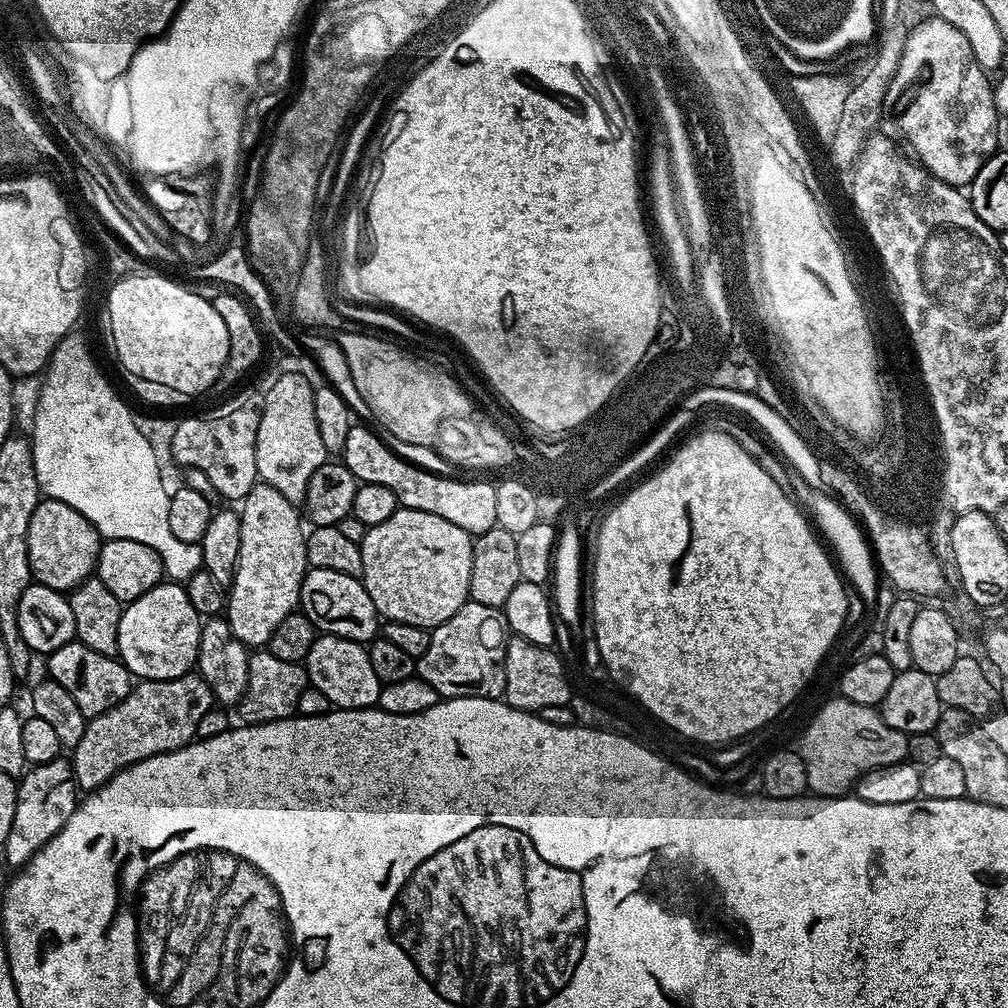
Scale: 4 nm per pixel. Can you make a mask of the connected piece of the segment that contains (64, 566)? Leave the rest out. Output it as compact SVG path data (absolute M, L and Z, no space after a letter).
M41 499L30 518L28 557L35 583L50 586L56 592L71 593L96 571L102 537L96 527L66 502Z

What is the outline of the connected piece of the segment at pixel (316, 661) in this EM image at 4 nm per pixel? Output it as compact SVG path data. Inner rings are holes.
M327 634L317 635L314 646L310 646L306 667L309 685L322 690L322 694L326 694L326 698L330 698L337 709L379 705L382 685L378 674L374 674L374 666L370 666L367 647L361 641Z

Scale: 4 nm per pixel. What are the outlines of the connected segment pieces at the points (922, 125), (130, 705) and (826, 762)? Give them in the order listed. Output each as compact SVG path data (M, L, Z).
M926 18L921 19L920 32L914 32L916 36L912 35L909 31L908 37L912 39L912 44L906 44L908 47L908 52L928 52L928 60L932 60L931 68L926 70L926 76L929 77L928 85L924 88L924 93L905 110L900 116L900 128L904 131L904 136L908 139L908 144L913 148L911 151L914 153L915 159L919 163L923 164L933 176L938 177L940 180L945 180L947 184L953 186L968 186L971 185L972 179L976 177L984 161L992 155L993 152L997 151L998 144L996 144L996 119L998 119L998 113L996 111L996 103L992 97L994 91L993 85L988 84L989 73L985 69L981 68L980 64L975 60L974 52L966 46L965 38L962 31L956 29L950 24L939 18L931 18L932 20L927 20Z
M199 674L179 676L173 680L140 680L117 708L111 708L101 716L93 716L85 723L82 742L78 742L78 746L70 752L77 785L81 789L88 788L84 790L95 790L117 776L122 768L128 768L139 760L185 748L197 739L198 722L213 707L214 697L210 686Z
M832 698L828 701L831 707L821 713L820 719L815 719L812 730L808 732L807 745L804 747L807 753L804 765L809 793L818 796L842 796L851 793L856 781L870 770L901 763L907 757L908 736L890 727L876 708L867 708L843 698Z

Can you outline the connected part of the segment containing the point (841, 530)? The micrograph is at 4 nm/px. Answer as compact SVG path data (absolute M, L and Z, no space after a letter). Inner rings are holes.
M796 471L789 473L789 487L795 496L795 499L799 502L803 502L810 506L810 516L815 526L815 529L819 532L819 535L834 548L833 553L837 560L839 569L843 572L845 579L854 587L862 596L872 596L876 592L876 576L878 577L878 570L876 562L861 530L861 527L857 524L855 517L848 513L844 509L842 504L829 493L823 491L815 491L810 488L809 484L804 481L801 474Z

